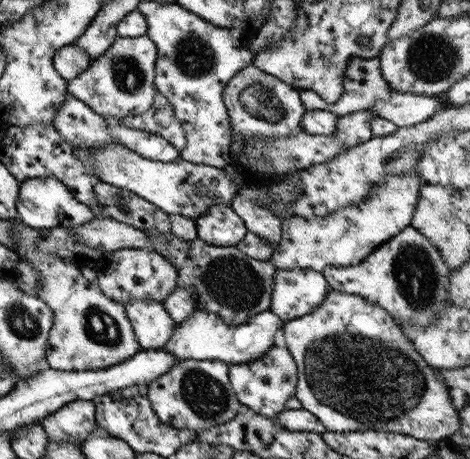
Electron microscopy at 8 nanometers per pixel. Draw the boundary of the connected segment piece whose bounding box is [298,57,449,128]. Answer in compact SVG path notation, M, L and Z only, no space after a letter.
M354 57L349 61L341 76L342 93L336 102L327 103L311 89L300 89L298 95L301 104L306 111L325 111L337 115L337 117L345 117L357 111L367 111L373 116L381 118L389 124L393 122L395 127L401 128L429 120L433 114L449 107L442 97L437 101L432 97L393 90L381 76L379 65L378 57L368 59Z

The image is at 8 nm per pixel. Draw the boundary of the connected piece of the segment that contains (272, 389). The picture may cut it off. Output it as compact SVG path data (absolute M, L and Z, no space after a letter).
M271 345L261 357L254 361L228 365L228 379L236 399L253 413L266 417L275 417L286 409L288 398L294 396L296 364L290 352L283 346Z

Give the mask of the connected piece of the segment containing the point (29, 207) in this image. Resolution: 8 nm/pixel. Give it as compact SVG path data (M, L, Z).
M51 177L25 180L19 183L15 202L16 218L32 229L47 229L57 226L72 227L91 220L92 210L75 200L59 181Z

